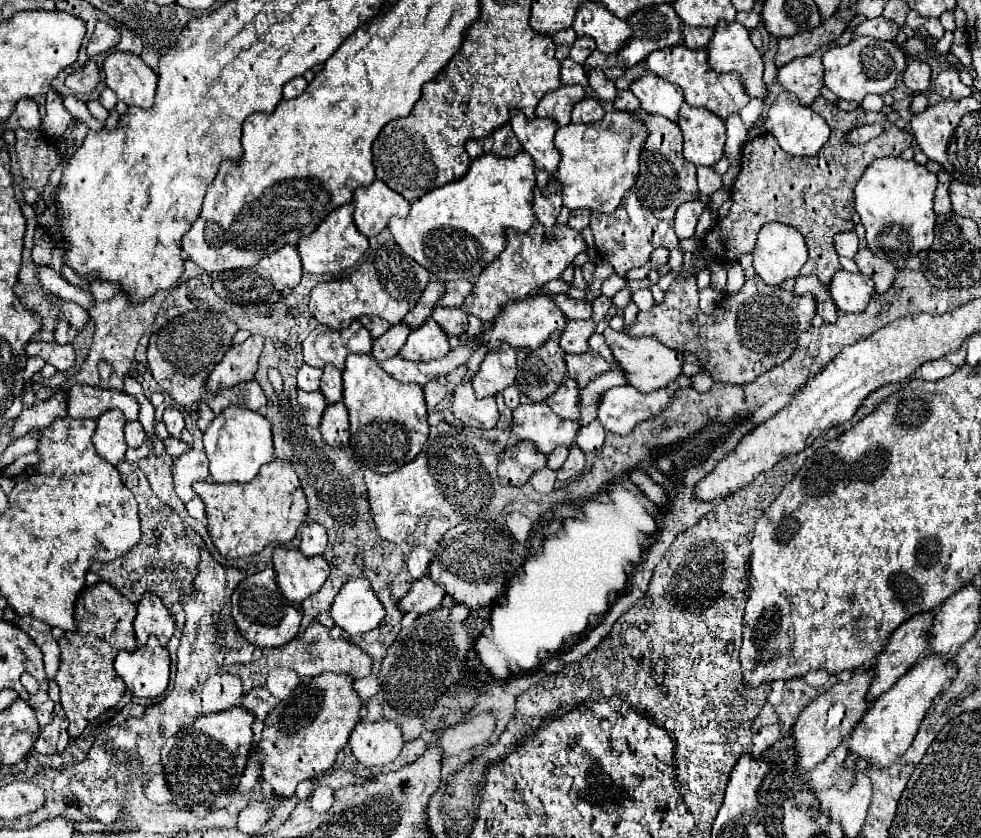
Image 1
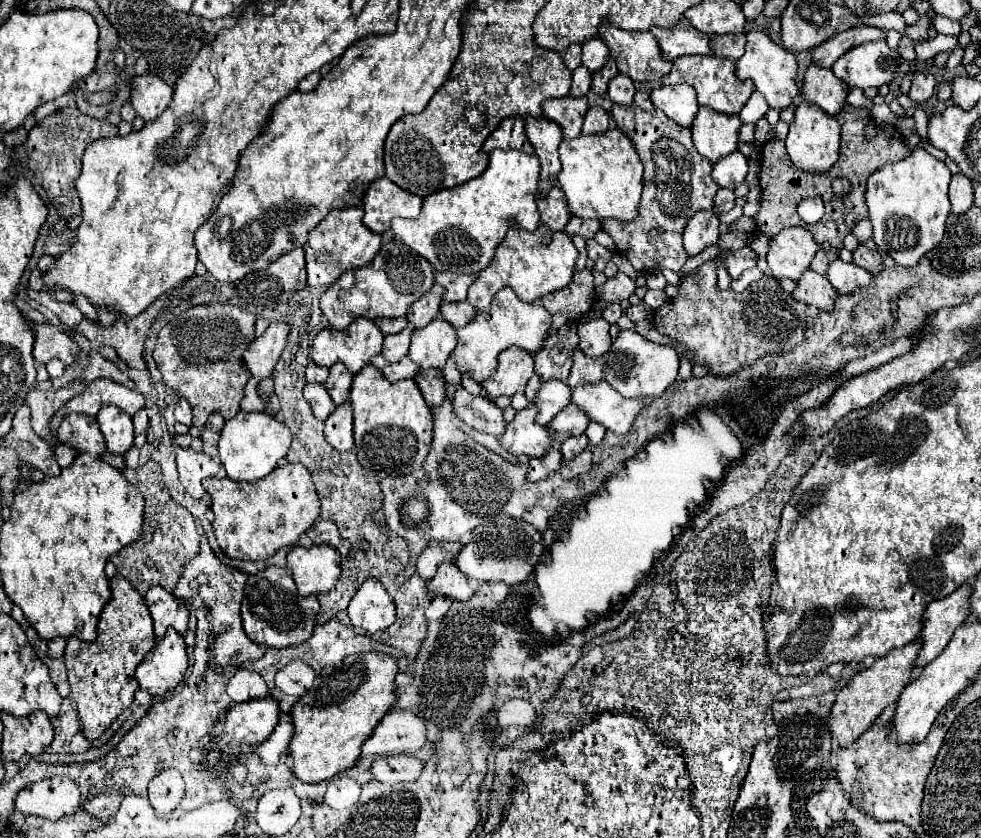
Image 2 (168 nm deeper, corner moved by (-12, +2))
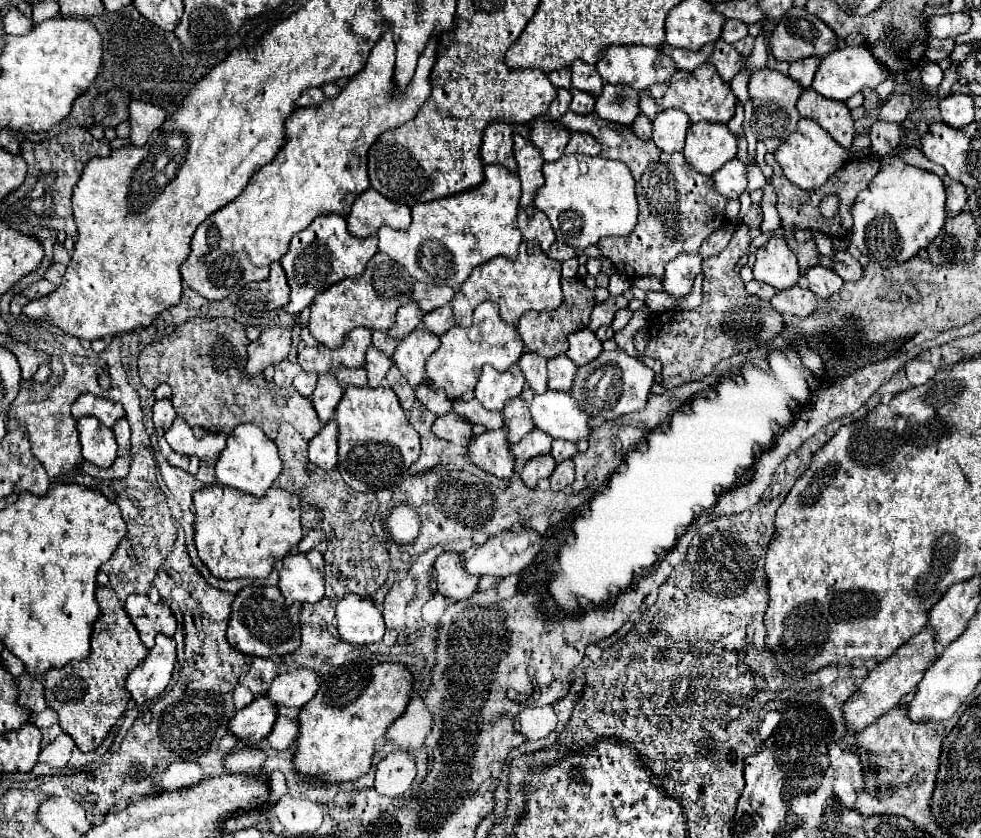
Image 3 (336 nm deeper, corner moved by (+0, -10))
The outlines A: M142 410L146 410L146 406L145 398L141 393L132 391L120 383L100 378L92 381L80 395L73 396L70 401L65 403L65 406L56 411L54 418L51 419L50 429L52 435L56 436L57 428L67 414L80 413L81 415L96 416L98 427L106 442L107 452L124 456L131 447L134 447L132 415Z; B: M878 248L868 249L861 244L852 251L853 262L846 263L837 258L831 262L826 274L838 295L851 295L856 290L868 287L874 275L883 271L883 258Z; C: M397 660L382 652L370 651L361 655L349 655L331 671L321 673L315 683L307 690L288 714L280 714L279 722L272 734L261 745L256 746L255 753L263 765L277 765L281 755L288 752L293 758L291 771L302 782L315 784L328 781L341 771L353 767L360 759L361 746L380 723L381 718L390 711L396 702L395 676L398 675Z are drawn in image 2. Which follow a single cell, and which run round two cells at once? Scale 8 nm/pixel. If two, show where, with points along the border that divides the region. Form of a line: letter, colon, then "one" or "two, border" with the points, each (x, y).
A: two, border (96, 416), (108, 404), (118, 407), (131, 416)
B: two, border (851, 262), (861, 266), (873, 275)
C: two, border (288, 713), (291, 726), (291, 736), (287, 746), (288, 751)

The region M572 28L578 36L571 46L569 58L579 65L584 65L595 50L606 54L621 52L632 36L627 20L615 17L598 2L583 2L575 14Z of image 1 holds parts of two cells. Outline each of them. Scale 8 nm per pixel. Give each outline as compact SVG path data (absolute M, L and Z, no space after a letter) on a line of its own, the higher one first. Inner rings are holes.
M583 2L575 14L572 28L576 35L592 37L600 53L617 53L632 36L627 20L615 17L598 2Z
M577 36L573 46L571 46L569 58L575 63L579 63L579 65L584 65L585 60L595 50L596 43L595 40L592 40L592 37Z

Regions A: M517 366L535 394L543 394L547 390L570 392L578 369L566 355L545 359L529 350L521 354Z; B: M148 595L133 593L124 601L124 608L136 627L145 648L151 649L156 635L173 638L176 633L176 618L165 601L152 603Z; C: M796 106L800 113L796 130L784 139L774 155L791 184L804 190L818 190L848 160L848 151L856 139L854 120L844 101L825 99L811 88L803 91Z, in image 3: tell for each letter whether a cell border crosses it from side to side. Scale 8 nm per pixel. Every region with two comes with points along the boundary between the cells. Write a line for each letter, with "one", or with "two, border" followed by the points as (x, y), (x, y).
A: two, border (548, 359), (546, 361), (546, 387), (548, 389)
B: one
C: two, border (800, 118), (806, 117), (815, 120), (848, 150)

